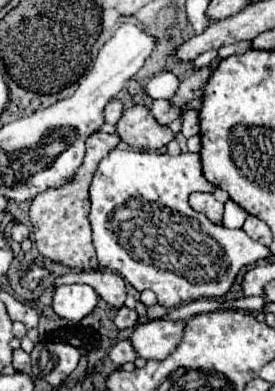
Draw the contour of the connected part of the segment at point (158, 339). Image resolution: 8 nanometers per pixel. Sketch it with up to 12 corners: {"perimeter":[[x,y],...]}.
{"perimeter":[[183,320],[137,324],[131,344],[165,360],[183,340]]}

